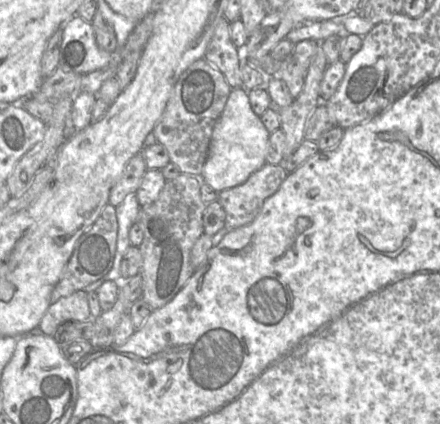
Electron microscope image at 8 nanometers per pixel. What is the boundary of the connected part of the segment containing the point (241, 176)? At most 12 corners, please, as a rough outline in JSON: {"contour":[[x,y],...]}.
{"contour":[[232,88],[201,180],[216,192],[266,163],[270,133]]}

